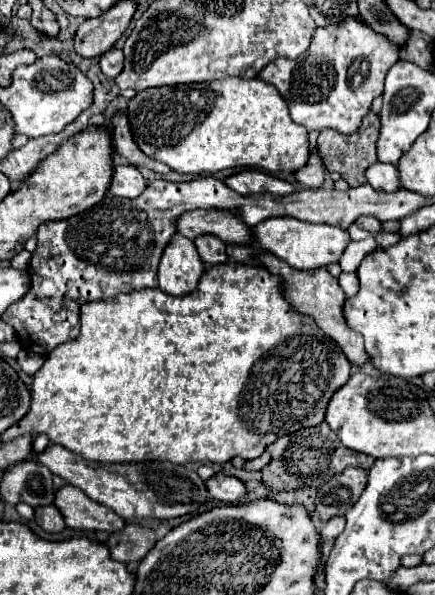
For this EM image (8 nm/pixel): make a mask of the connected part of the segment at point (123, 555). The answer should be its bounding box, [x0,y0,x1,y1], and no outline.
[106,524,156,564]

